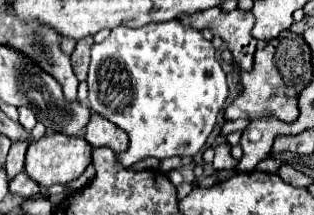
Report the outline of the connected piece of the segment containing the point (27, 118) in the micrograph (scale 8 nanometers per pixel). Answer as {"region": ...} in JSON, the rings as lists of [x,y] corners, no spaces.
{"region":[[[18,107],[18,113],[20,113],[20,125],[22,125],[26,131],[32,131],[32,127],[36,125],[36,115],[34,115],[34,111],[30,111],[28,107]]]}

